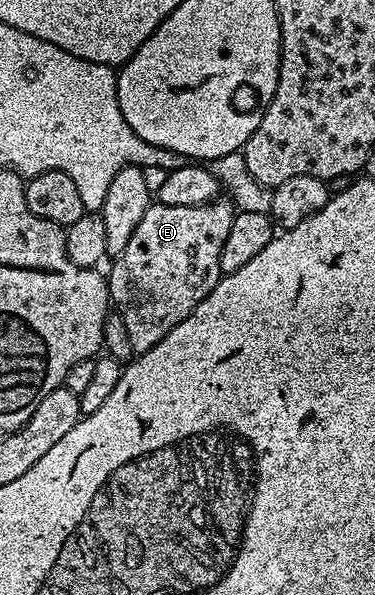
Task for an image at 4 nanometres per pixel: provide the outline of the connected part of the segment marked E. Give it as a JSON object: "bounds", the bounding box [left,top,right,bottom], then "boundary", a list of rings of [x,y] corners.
{"bounds":[106,199,237,354],"boundary":[[[216,199],[199,206],[165,206],[153,203],[145,211],[141,223],[137,223],[137,231],[133,231],[125,251],[110,262],[111,273],[106,274],[107,289],[111,293],[111,304],[114,312],[125,319],[125,327],[129,331],[129,343],[133,343],[136,354],[149,351],[177,323],[186,319],[217,287],[219,278],[224,276],[221,271],[221,247],[225,247],[225,238],[229,235],[229,227],[233,227],[233,219],[237,212],[236,206],[227,199]]]}

